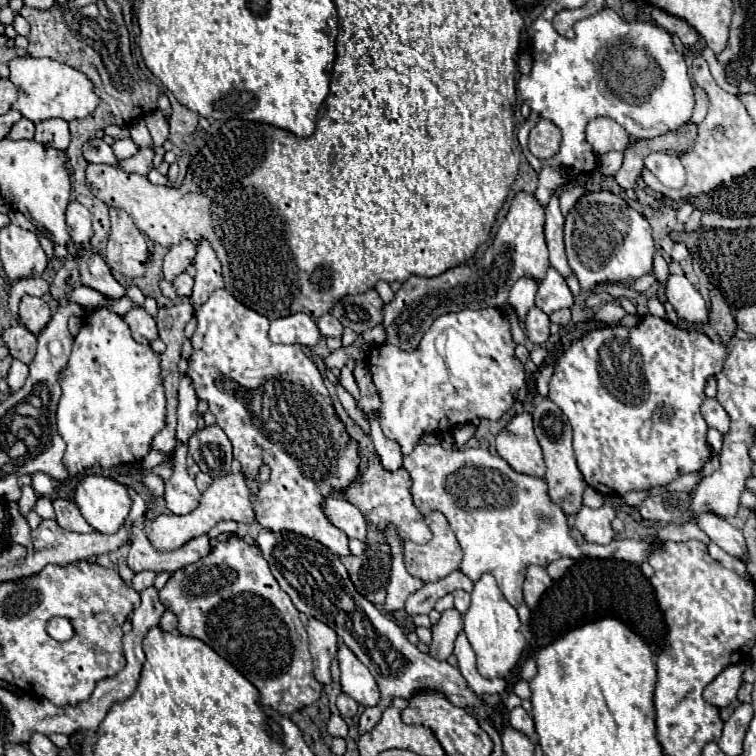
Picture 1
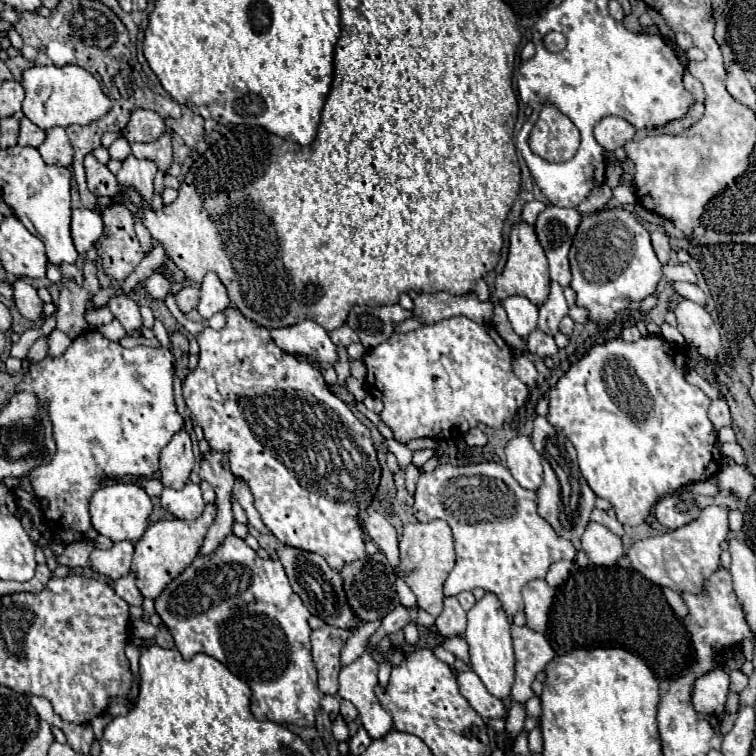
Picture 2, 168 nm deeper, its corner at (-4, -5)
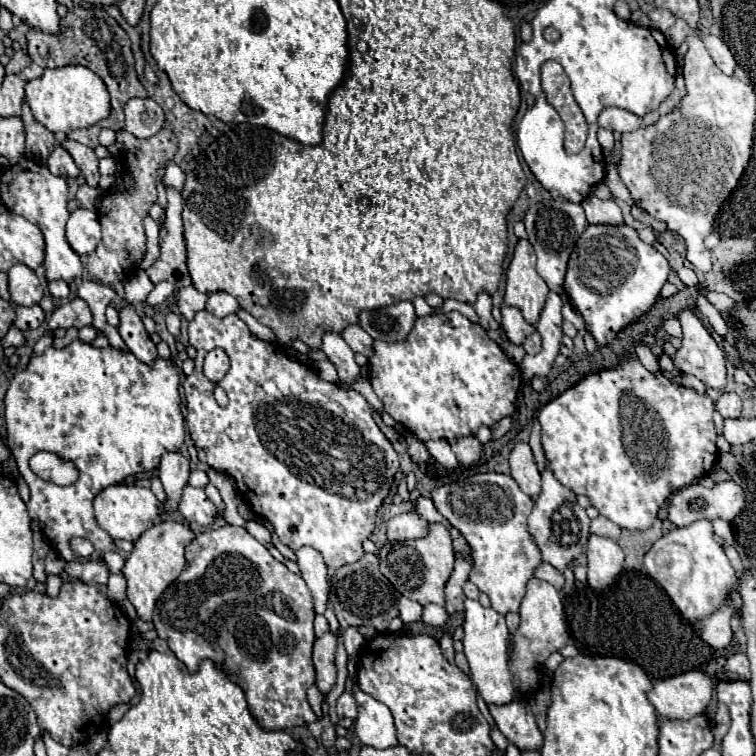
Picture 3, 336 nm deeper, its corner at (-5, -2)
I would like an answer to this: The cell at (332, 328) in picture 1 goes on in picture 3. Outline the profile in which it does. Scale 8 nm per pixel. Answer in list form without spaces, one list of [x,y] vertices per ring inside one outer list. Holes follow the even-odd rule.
[[[347,326],[341,334],[341,338],[351,346],[353,352],[359,352],[363,356],[373,356],[373,338],[361,328],[361,326]]]

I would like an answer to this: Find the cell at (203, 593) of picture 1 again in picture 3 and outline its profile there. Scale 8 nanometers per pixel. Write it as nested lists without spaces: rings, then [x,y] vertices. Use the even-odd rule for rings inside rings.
[[[229,524],[197,534],[185,548],[185,560],[187,568],[157,602],[159,614],[153,616],[153,624],[159,638],[167,640],[171,652],[191,674],[197,672],[201,660],[213,660],[229,680],[241,686],[247,708],[263,730],[287,730],[315,722],[317,718],[307,702],[307,688],[315,682],[315,668],[311,662],[315,610],[303,578],[275,560],[245,528]]]

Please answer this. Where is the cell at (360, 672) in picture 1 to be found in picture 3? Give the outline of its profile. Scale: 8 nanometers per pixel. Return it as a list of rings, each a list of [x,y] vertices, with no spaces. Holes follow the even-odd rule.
[[[349,658],[347,664],[349,676],[355,682],[355,700],[359,704],[359,716],[355,720],[355,736],[361,740],[361,744],[365,746],[373,746],[373,748],[393,748],[397,746],[397,734],[395,734],[395,724],[393,724],[393,716],[389,712],[389,708],[381,702],[377,702],[375,698],[371,698],[369,694],[365,694],[359,686],[357,686],[357,658]]]

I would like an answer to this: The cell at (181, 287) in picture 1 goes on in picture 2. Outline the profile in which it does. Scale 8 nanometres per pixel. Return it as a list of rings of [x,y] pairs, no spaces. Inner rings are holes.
[[[190,285],[190,287],[184,287],[176,295],[176,303],[178,303],[178,307],[180,307],[182,313],[190,313],[198,305],[198,297],[200,297],[198,285]]]

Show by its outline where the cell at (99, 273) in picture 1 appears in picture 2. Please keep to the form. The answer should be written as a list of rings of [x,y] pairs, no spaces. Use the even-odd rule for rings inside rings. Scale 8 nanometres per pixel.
[[[114,295],[108,301],[108,309],[124,325],[124,329],[128,331],[128,335],[138,337],[138,331],[142,327],[142,319],[140,319],[138,303],[134,299],[130,299],[128,295]]]

